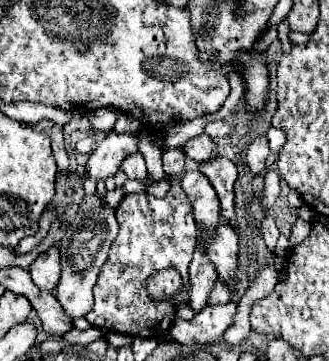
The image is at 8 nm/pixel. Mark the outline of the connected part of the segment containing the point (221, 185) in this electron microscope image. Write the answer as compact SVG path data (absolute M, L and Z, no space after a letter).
M217 157L211 161L205 161L201 165L201 173L211 181L213 189L217 191L219 203L221 203L221 215L231 223L235 231L239 231L237 225L237 215L235 215L235 193L233 193L233 183L237 179L237 167L229 159Z

